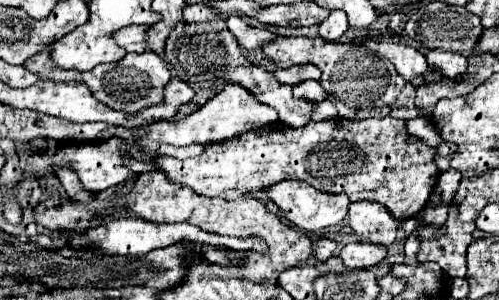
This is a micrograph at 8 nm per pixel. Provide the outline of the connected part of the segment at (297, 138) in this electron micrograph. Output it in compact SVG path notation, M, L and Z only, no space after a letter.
M335 117L335 119L327 119L319 123L311 121L299 129L287 127L277 121L271 127L247 131L227 141L207 145L201 155L185 159L185 161L179 161L167 155L151 155L145 161L157 165L157 169L163 171L169 181L189 187L197 195L205 195L205 197L221 197L221 199L231 201L243 193L261 191L281 179L301 179L319 191L347 193L351 201L359 201L359 199L379 201L389 209L389 213L395 219L403 221L403 219L415 217L427 205L427 199L431 197L435 189L433 185L437 185L439 169L433 163L433 153L435 149L429 147L423 139L411 141L411 135L407 133L407 123L403 119L369 117L369 119L351 121L351 119Z

